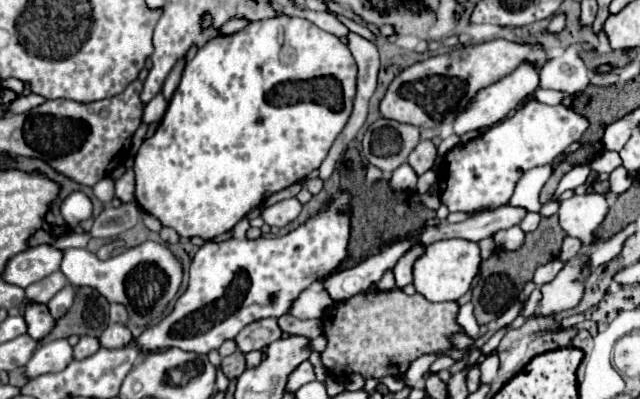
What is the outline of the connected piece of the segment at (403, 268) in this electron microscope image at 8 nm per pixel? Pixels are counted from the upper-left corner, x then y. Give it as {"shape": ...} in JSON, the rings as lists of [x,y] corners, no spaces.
{"shape":[[[412,247],[412,251],[408,251],[408,255],[404,255],[404,259],[400,259],[400,263],[396,263],[394,277],[396,277],[398,289],[412,283],[412,263],[416,261],[416,255],[420,255],[420,251],[424,251],[424,247]]]}

